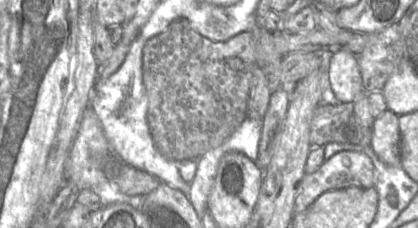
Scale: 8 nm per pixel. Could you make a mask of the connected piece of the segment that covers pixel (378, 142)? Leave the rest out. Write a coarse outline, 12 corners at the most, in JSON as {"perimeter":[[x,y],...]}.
{"perimeter":[[398,115],[374,118],[370,147],[390,166],[401,165]]}

